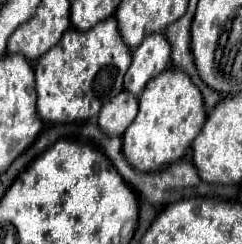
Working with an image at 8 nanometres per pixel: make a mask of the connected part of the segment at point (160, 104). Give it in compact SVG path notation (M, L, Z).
M169 68L153 78L139 96L139 114L123 134L123 154L135 170L157 172L181 160L205 122L205 108L199 88L181 70Z

